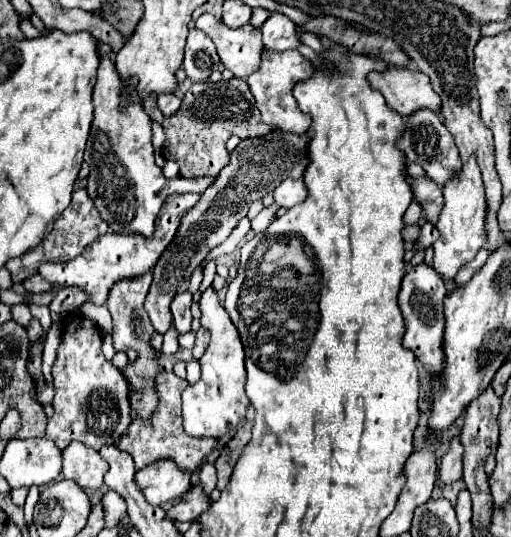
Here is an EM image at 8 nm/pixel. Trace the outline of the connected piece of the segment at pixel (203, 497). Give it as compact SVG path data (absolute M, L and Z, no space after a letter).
M194 485L190 487L190 491L180 499L180 503L176 503L172 509L168 509L168 517L174 521L194 521L200 519L200 515L204 511L208 511L210 505L210 495L200 487Z

